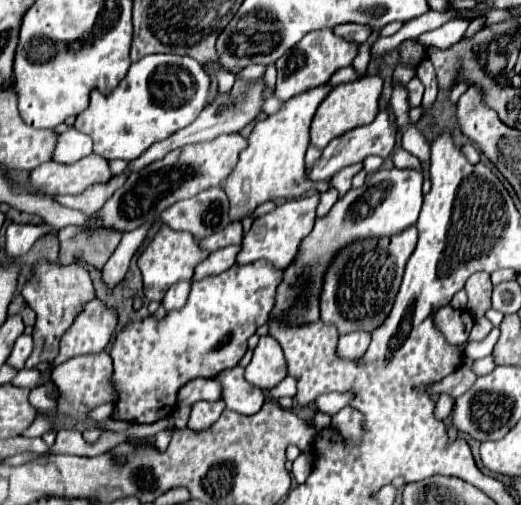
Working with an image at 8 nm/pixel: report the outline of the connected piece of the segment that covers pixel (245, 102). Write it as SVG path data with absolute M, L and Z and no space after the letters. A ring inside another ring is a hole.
M235 80L235 86L229 94L221 94L217 96L217 100L205 108L199 118L189 124L189 128L183 128L181 132L175 132L173 136L169 136L167 140L163 140L161 144L153 144L153 148L149 148L149 152L145 152L145 156L141 156L141 160L133 160L133 170L141 170L145 168L147 164L155 162L155 160L161 160L167 152L175 150L175 148L183 148L187 144L195 144L195 142L205 142L205 140L213 140L221 134L233 134L233 132L239 132L243 130L249 122L253 122L259 114L261 114L261 104L263 104L263 98L261 98L261 92L263 92L263 80L259 80L257 84L247 84L243 80Z

